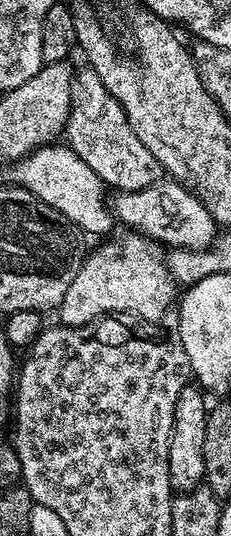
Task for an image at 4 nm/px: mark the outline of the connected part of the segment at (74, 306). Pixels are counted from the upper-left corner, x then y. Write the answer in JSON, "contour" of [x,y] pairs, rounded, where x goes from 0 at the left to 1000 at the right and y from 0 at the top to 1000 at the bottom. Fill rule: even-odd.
{"contour":[[[563,429],[537,435],[537,440],[515,440],[502,448],[468,446],[446,451],[468,455],[437,457],[398,478],[390,472],[364,483],[359,498],[333,504],[333,519],[316,519],[281,556],[247,576],[247,588],[273,595],[260,599],[286,610],[346,612],[359,604],[398,604],[468,586],[550,586],[532,582],[571,582],[584,593],[619,601],[688,601],[736,575],[745,580],[766,560],[766,532],[723,500],[710,465],[641,440],[606,440]]]}

